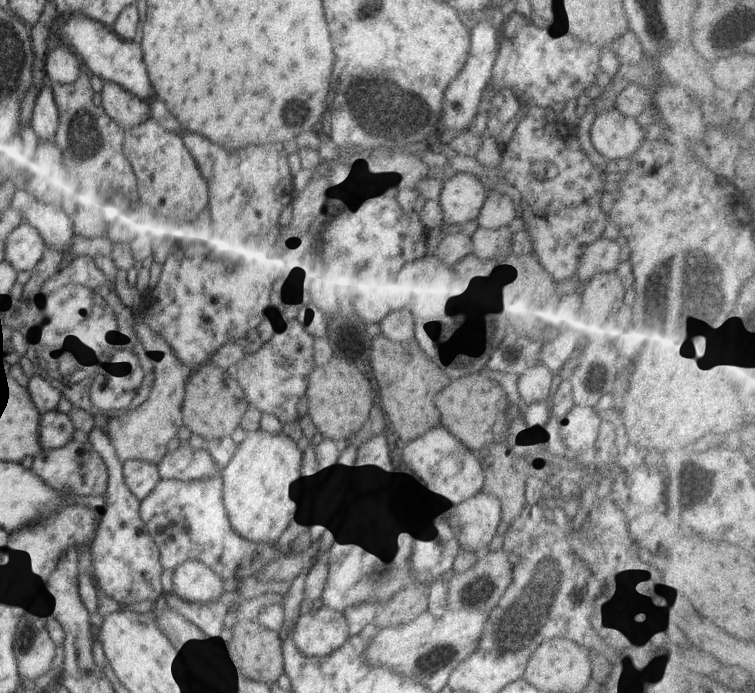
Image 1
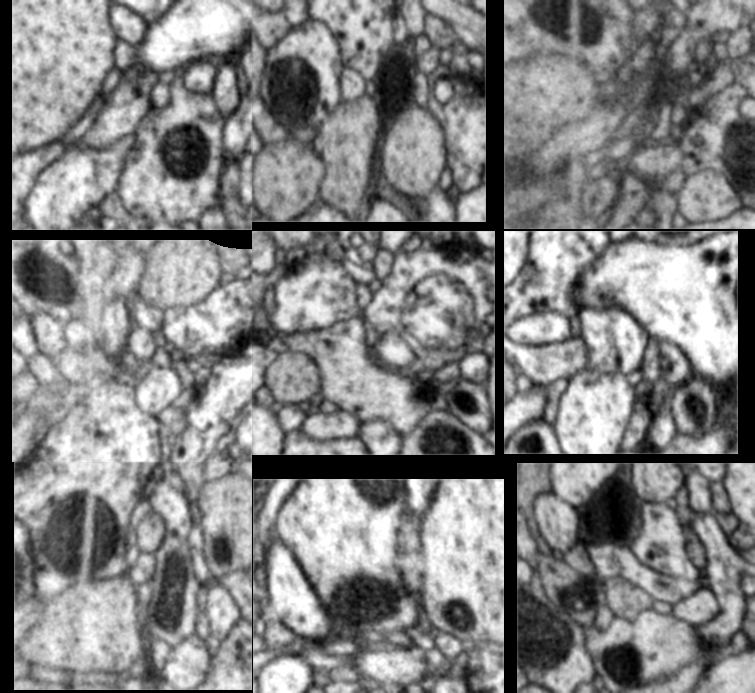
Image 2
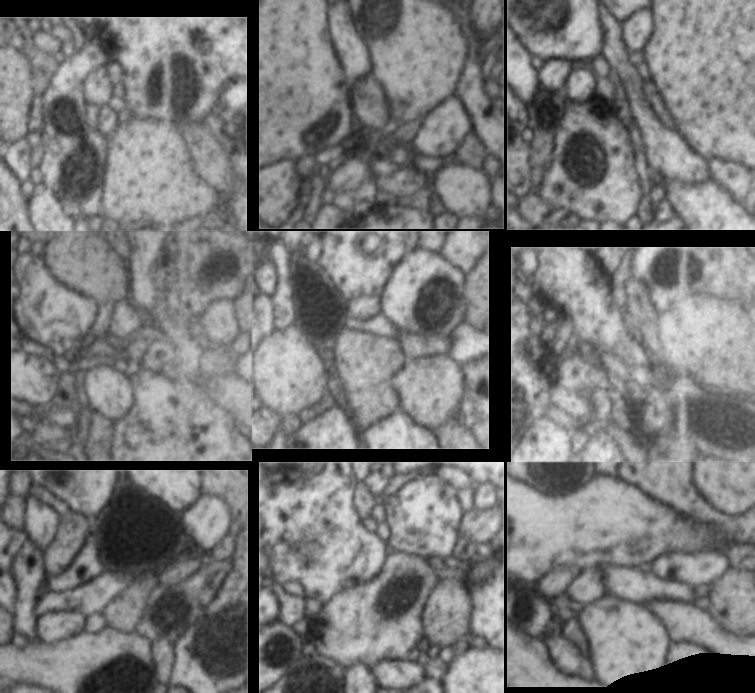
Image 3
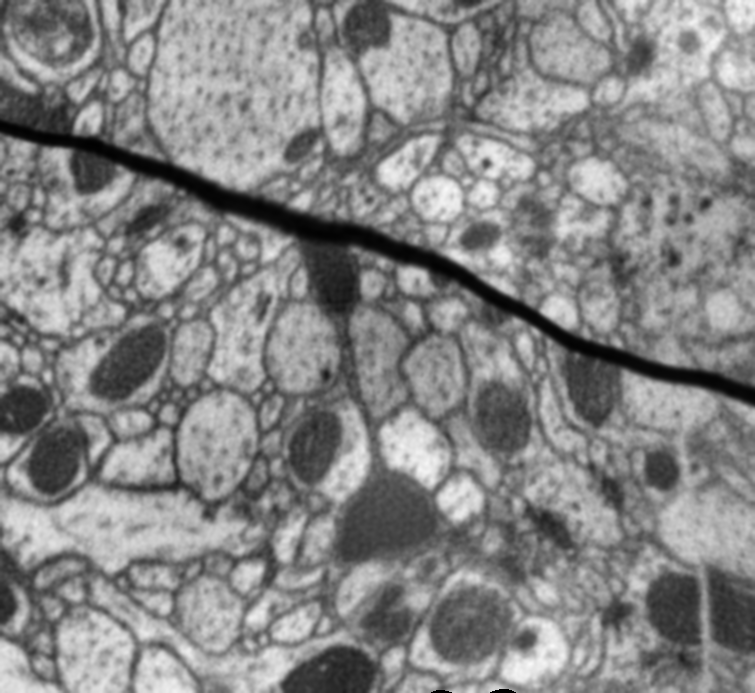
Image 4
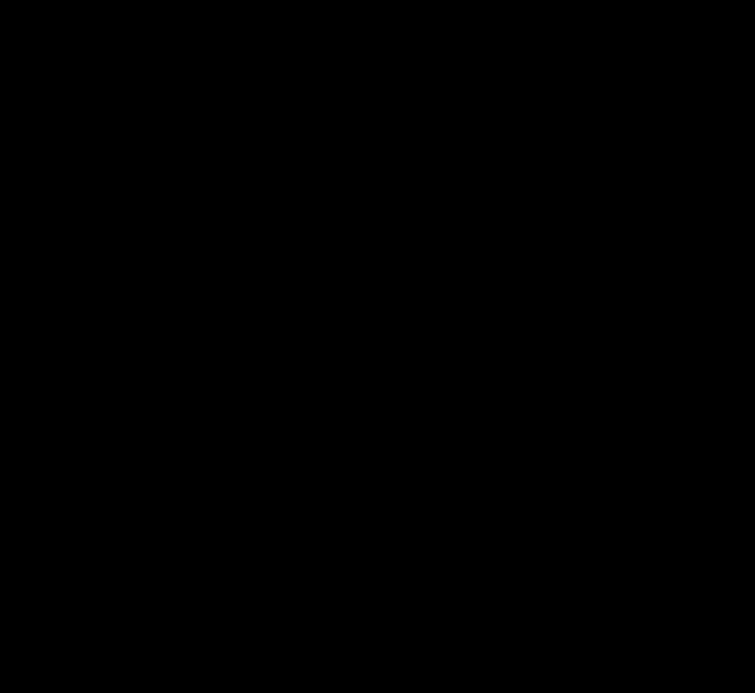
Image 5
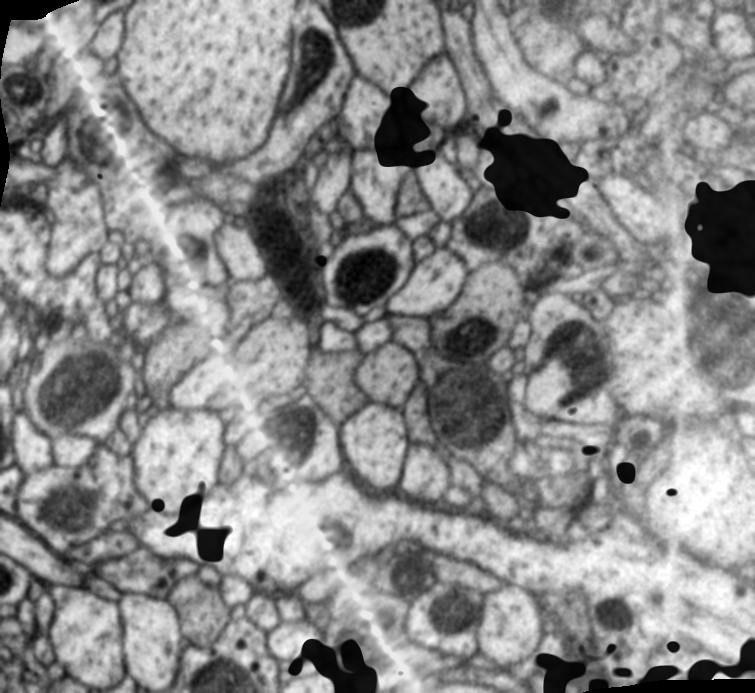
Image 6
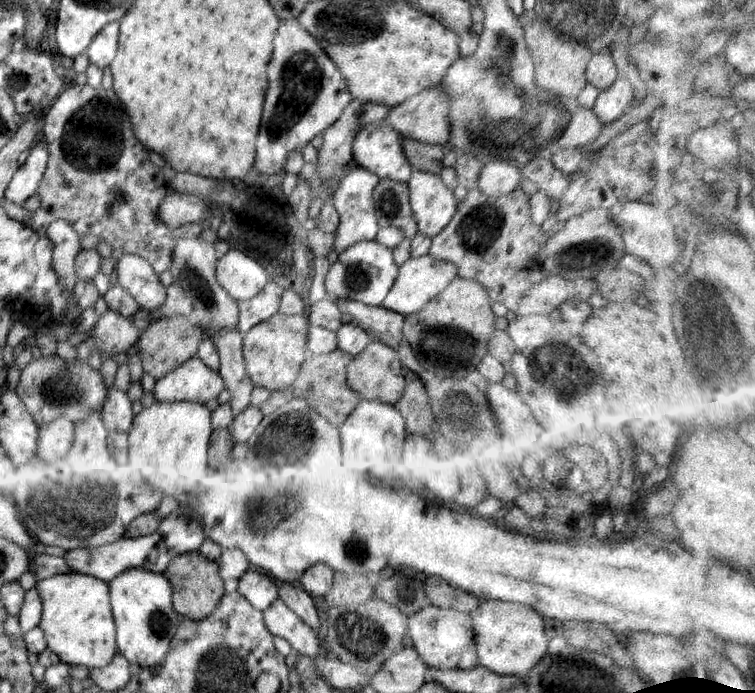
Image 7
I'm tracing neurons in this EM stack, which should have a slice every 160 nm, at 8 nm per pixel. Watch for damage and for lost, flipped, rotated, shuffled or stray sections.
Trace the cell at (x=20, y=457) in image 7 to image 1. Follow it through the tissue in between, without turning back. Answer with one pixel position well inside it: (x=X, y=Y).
(x=141, y=477)

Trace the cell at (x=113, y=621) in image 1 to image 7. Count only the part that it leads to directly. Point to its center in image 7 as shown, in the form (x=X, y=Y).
(x=78, y=620)

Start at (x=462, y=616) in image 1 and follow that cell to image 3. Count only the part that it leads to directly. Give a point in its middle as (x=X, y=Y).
(x=107, y=673)

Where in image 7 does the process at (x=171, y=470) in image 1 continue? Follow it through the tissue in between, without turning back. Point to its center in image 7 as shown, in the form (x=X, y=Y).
(x=53, y=443)

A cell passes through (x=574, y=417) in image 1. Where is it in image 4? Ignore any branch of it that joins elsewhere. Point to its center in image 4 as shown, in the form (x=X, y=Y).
(x=565, y=439)

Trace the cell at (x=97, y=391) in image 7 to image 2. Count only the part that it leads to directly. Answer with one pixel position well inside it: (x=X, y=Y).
(x=361, y=387)

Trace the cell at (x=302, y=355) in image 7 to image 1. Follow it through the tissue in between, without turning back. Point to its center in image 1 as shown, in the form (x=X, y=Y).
(x=340, y=396)

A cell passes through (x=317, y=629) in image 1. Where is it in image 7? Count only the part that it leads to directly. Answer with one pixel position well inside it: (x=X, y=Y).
(x=280, y=621)

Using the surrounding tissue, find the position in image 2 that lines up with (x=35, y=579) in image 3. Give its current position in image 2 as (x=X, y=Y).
(x=721, y=567)

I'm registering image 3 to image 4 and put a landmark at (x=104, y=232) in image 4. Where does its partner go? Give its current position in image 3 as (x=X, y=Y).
(x=354, y=473)

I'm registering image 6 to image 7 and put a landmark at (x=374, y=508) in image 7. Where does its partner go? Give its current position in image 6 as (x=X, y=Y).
(x=360, y=505)

